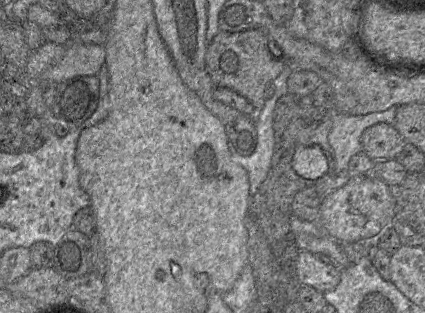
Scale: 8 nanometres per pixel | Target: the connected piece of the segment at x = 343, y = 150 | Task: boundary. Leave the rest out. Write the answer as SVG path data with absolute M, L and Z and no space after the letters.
M398 106L365 115L348 115L332 111L332 128L329 133L329 143L333 149L337 170L348 170L350 159L362 151L361 136L370 126L377 123L393 124Z

